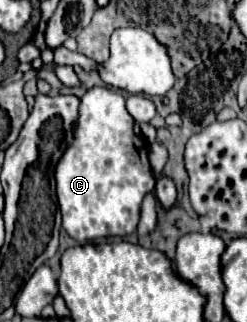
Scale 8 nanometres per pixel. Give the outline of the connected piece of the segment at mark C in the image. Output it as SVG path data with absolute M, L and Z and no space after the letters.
M93 87L85 93L75 125L75 139L63 153L63 159L59 159L59 167L55 167L55 181L63 229L75 241L85 243L97 237L125 237L137 229L143 195L153 191L155 177L147 161L147 141L133 133L133 119L125 109L125 97L121 93L111 91L109 87Z

